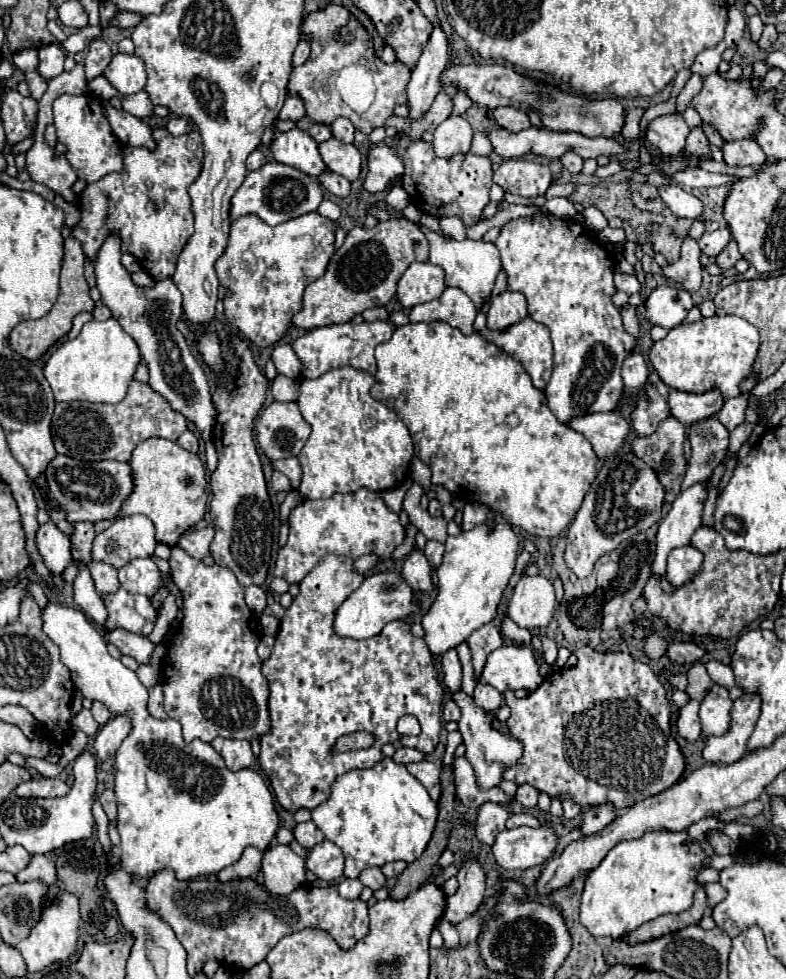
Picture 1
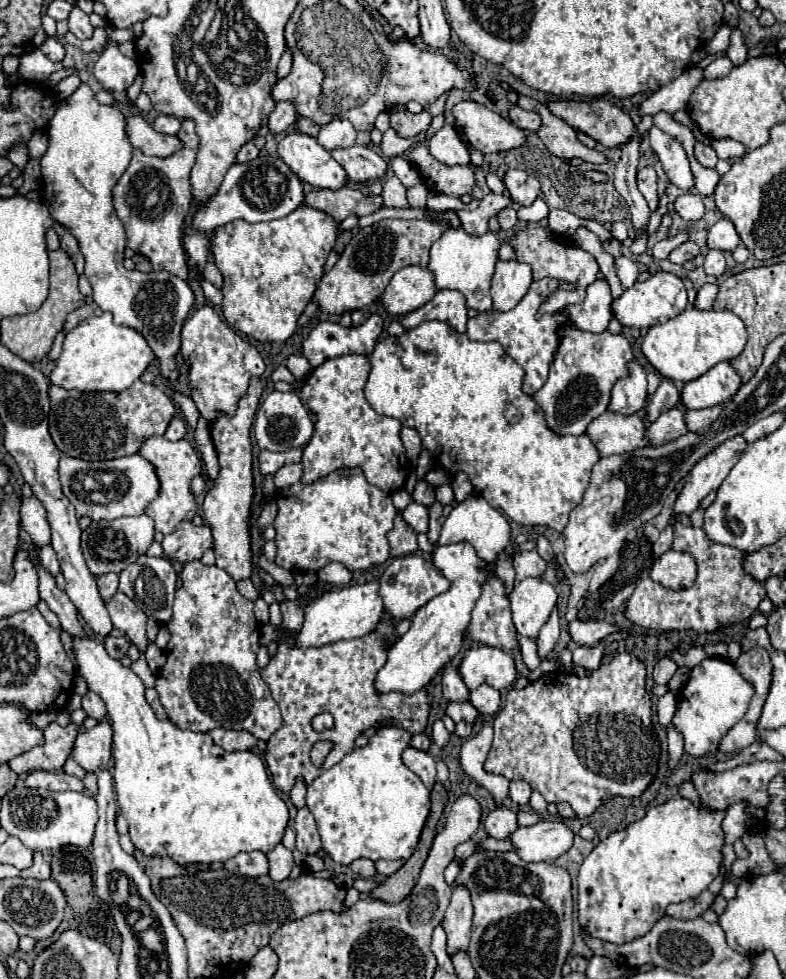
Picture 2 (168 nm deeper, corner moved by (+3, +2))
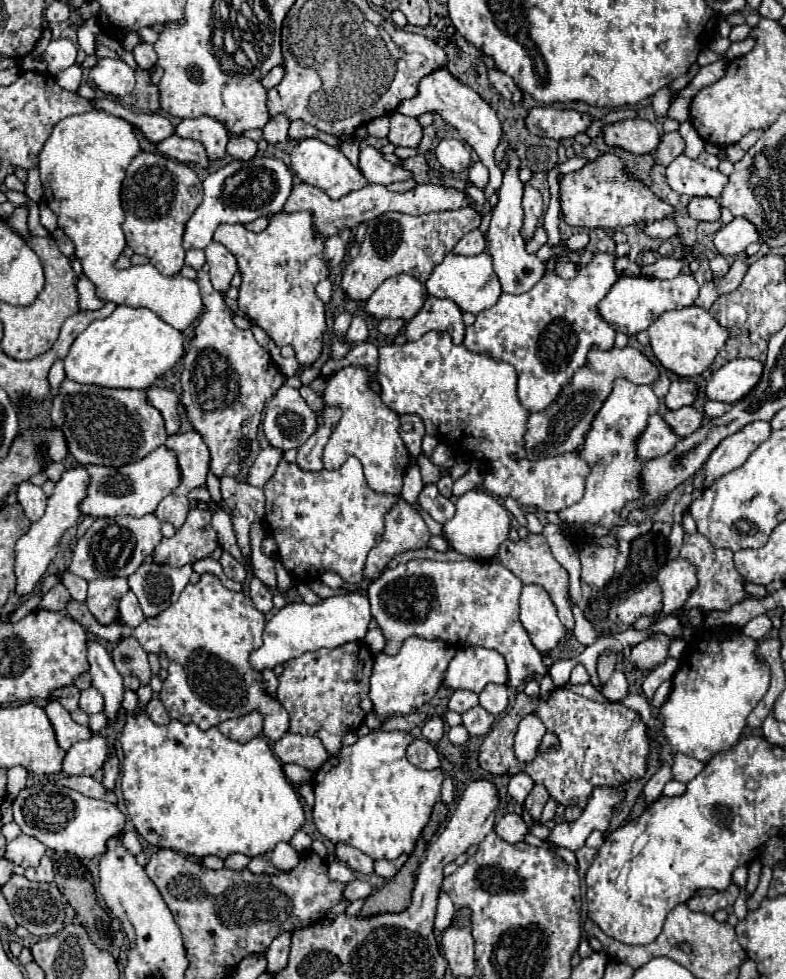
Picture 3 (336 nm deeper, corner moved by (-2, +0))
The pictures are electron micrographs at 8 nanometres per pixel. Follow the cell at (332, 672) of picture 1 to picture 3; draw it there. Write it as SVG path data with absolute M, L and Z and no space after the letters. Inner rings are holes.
M362 642L344 644L332 650L320 648L316 652L304 652L286 662L284 672L278 678L278 702L290 714L290 732L318 736L332 756L338 754L344 732L358 728L364 716L372 712L372 702L368 698L372 664L374 656Z

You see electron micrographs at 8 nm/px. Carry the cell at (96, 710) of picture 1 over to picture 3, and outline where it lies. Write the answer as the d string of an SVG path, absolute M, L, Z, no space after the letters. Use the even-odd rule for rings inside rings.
M96 688L82 690L82 694L80 694L80 708L82 708L86 714L98 714L98 712L102 712L102 710L104 710L102 694L100 694Z

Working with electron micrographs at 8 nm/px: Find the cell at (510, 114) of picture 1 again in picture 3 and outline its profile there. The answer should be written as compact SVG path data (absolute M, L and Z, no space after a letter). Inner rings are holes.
M538 106L532 108L526 118L526 128L536 136L548 138L574 138L592 124L590 114L582 114L568 108L554 108L554 106Z

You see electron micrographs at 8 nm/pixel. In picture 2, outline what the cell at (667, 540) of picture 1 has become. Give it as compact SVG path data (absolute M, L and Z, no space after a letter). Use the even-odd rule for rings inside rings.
M733 436L703 460L699 460L685 478L685 486L673 506L673 516L691 516L699 508L701 500L711 490L717 490L721 486L733 464L739 460L739 452L743 452L745 448L747 442L743 440L743 436Z

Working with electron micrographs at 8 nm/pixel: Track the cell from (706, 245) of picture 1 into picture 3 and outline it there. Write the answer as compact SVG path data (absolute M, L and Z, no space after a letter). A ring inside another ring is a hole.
M734 218L714 234L714 246L722 256L736 256L758 240L758 230L754 230L754 224L746 218Z

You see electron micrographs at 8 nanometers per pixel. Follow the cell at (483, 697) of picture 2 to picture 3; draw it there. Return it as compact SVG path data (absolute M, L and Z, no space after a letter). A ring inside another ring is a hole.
M488 684L482 692L480 692L480 706L486 708L490 714L498 716L506 710L508 706L508 692L504 684Z

